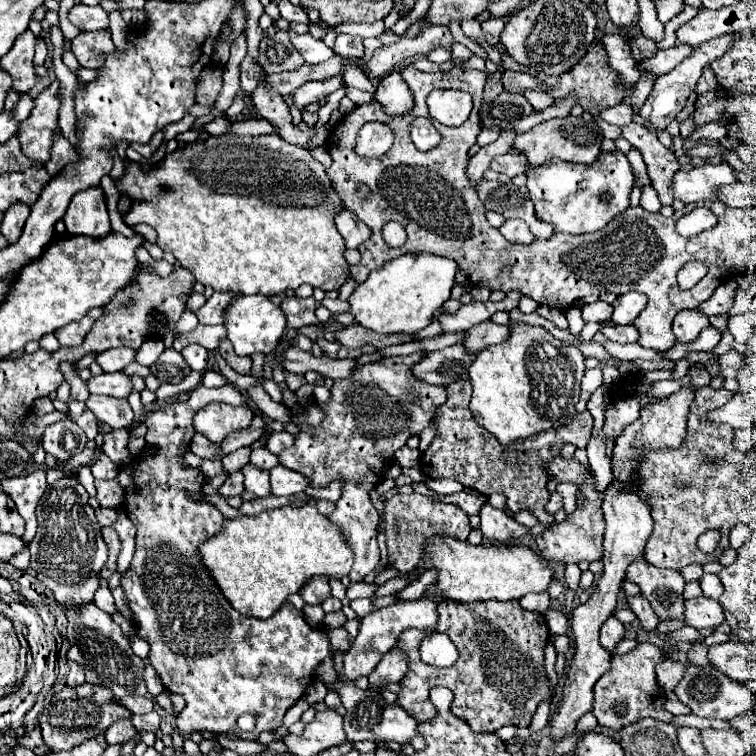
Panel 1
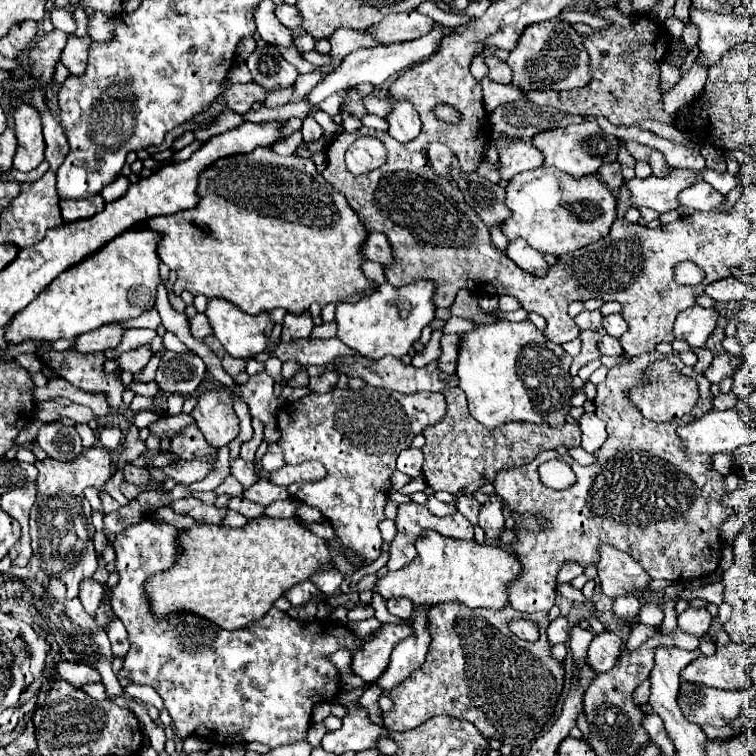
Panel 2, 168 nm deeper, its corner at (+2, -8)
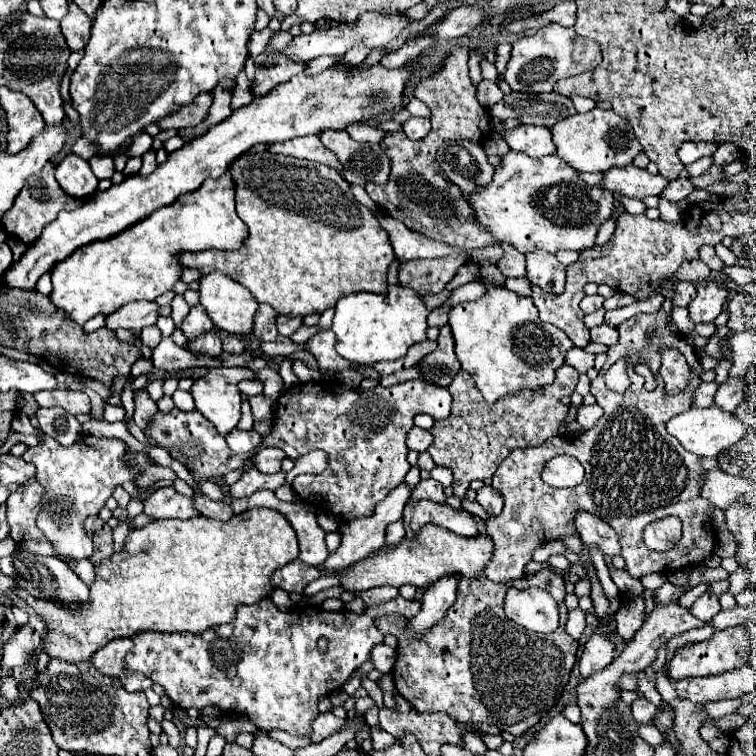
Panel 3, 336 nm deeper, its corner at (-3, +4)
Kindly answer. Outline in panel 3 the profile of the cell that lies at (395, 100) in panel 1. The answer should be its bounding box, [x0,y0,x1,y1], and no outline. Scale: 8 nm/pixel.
[402,116,430,140]

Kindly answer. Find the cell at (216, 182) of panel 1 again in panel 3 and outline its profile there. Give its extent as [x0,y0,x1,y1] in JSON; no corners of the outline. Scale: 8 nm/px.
[176,152,394,316]

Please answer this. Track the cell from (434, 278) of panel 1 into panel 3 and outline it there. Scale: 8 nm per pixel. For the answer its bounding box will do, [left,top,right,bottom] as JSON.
[332,284,430,366]

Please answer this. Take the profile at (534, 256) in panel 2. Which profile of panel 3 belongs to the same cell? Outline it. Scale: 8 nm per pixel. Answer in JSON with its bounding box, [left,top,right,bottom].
[526,248,566,292]

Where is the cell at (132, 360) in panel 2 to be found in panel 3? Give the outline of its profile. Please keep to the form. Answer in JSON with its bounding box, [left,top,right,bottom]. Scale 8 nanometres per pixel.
[140,326,162,350]

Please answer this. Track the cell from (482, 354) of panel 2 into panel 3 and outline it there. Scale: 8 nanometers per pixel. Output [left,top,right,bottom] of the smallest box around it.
[448,284,574,406]

